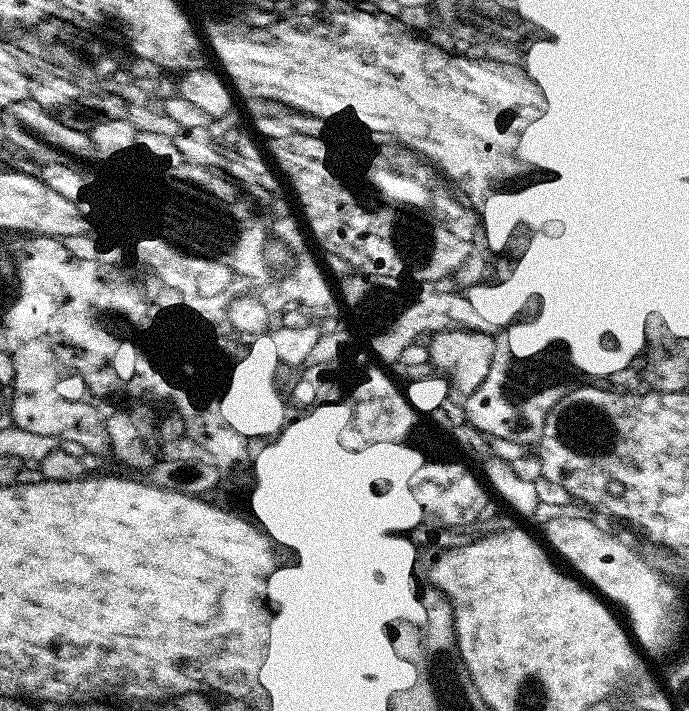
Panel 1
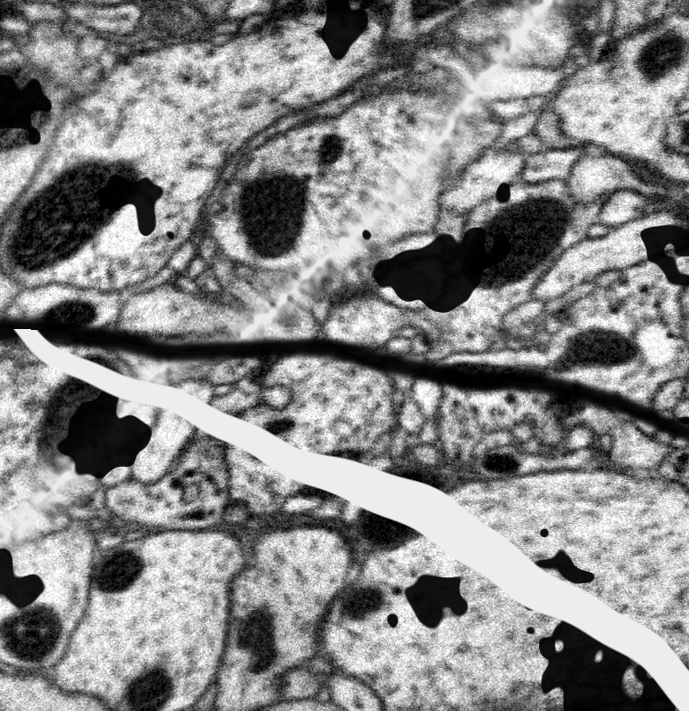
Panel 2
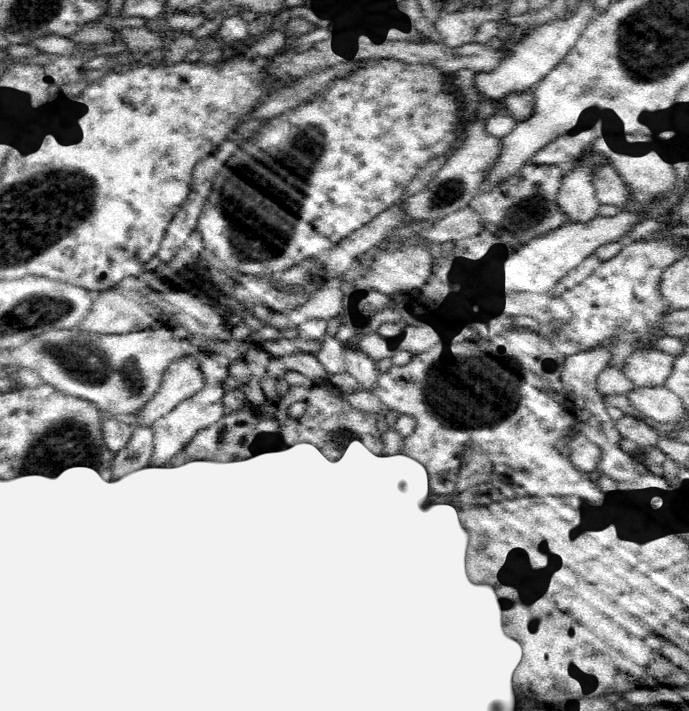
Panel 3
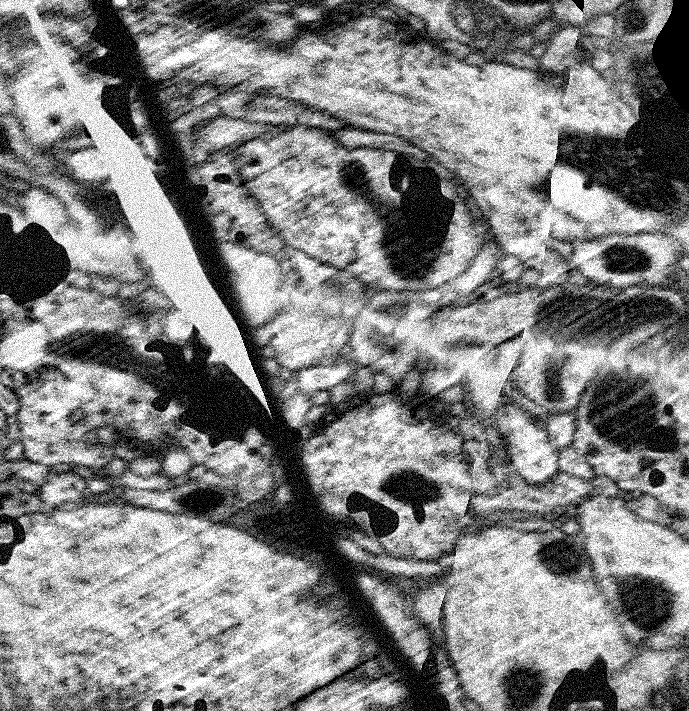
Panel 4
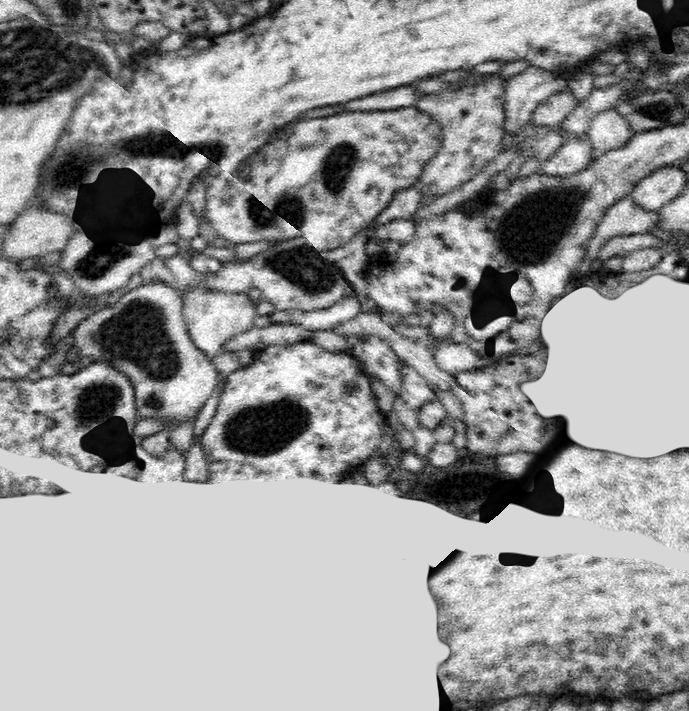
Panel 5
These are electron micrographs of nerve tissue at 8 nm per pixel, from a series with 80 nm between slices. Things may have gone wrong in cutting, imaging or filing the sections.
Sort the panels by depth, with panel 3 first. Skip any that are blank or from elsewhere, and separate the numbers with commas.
3, 2, 4, 1, 5

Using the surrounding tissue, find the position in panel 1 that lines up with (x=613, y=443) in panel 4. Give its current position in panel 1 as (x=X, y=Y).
(x=586, y=470)

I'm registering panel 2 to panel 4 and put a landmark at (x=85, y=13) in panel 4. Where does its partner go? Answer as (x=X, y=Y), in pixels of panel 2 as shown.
(x=618, y=22)

